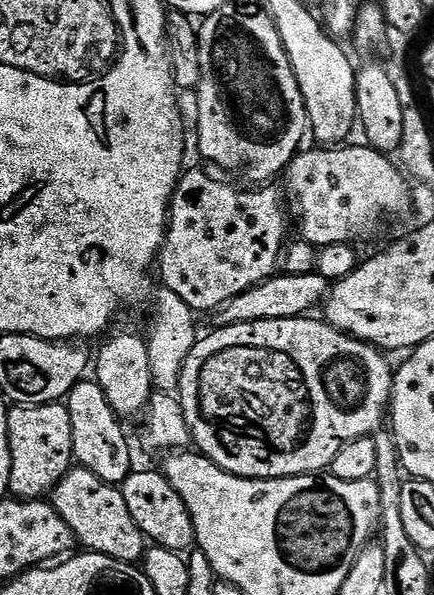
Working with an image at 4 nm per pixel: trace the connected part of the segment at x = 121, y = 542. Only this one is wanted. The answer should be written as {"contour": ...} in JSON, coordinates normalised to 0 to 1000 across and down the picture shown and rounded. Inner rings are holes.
{"contour":[[[171,787],[154,792],[141,812],[122,822],[118,847],[198,926],[244,931],[270,945],[300,948],[332,939],[339,906],[320,881],[302,874],[293,840],[263,812],[228,807],[207,790]]]}

